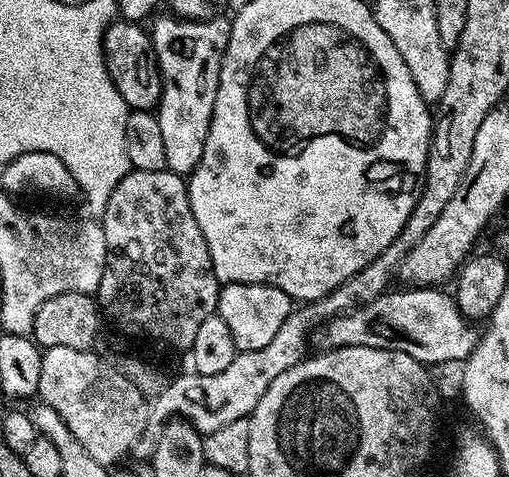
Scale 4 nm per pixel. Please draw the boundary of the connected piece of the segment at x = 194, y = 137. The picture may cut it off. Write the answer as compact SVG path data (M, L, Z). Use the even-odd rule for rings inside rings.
M223 16L208 18L206 22L166 17L156 17L149 26L151 43L163 77L157 117L165 143L167 169L180 176L189 176L197 164L201 164L201 156L205 152L205 140L215 111L223 53L231 39L231 22Z

